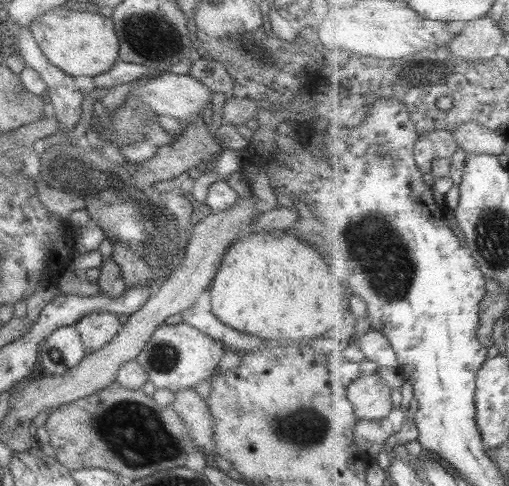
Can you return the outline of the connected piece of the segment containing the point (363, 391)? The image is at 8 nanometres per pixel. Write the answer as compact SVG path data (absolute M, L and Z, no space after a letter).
M370 367L348 387L348 398L356 408L359 419L382 421L393 410L391 388Z

